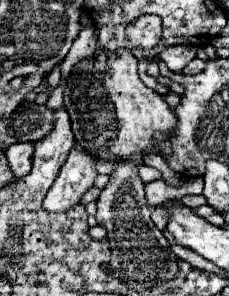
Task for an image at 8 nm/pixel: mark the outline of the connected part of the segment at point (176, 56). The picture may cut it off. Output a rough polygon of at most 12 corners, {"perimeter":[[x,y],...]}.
{"perimeter":[[172,45],[158,57],[180,73],[196,47]]}

